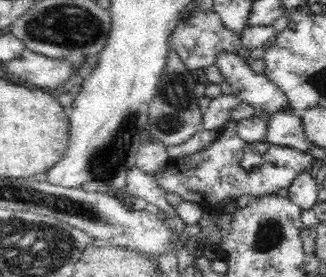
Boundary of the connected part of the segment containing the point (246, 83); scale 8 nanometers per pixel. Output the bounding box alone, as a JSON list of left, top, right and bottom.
[215,52,292,115]

